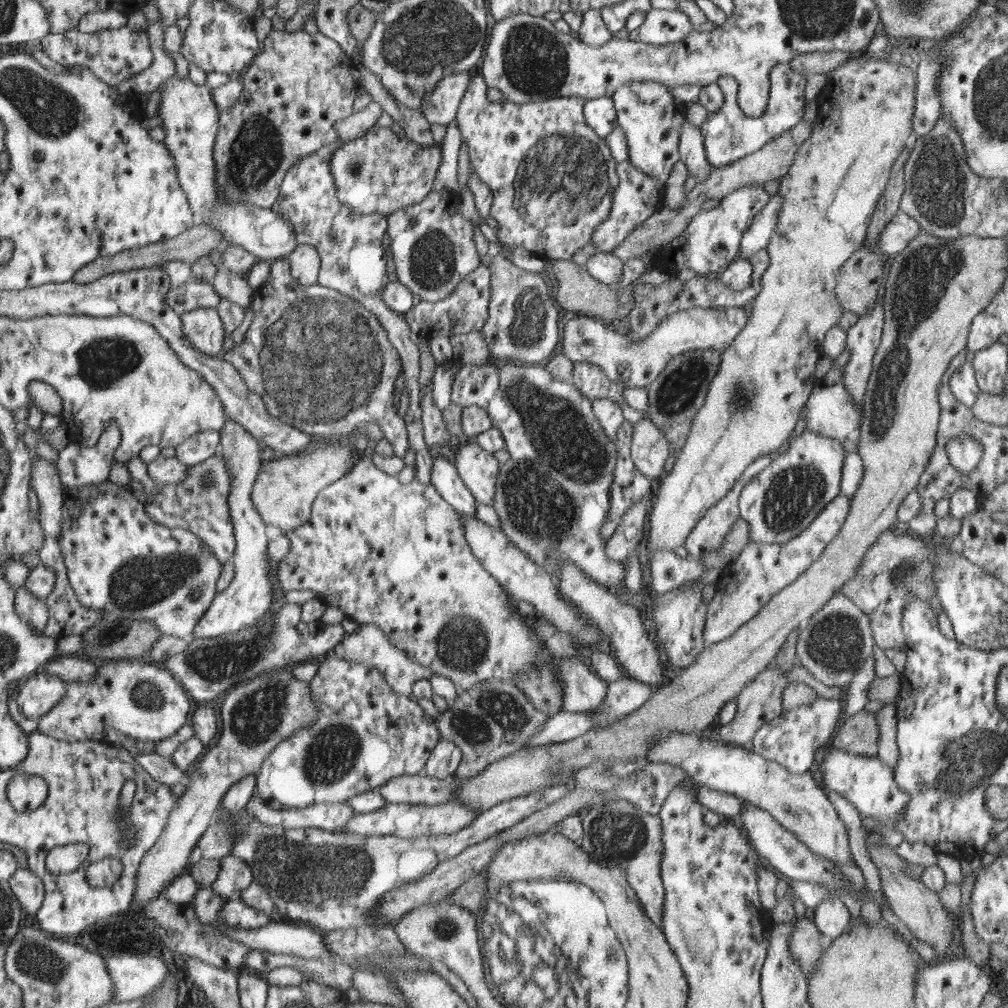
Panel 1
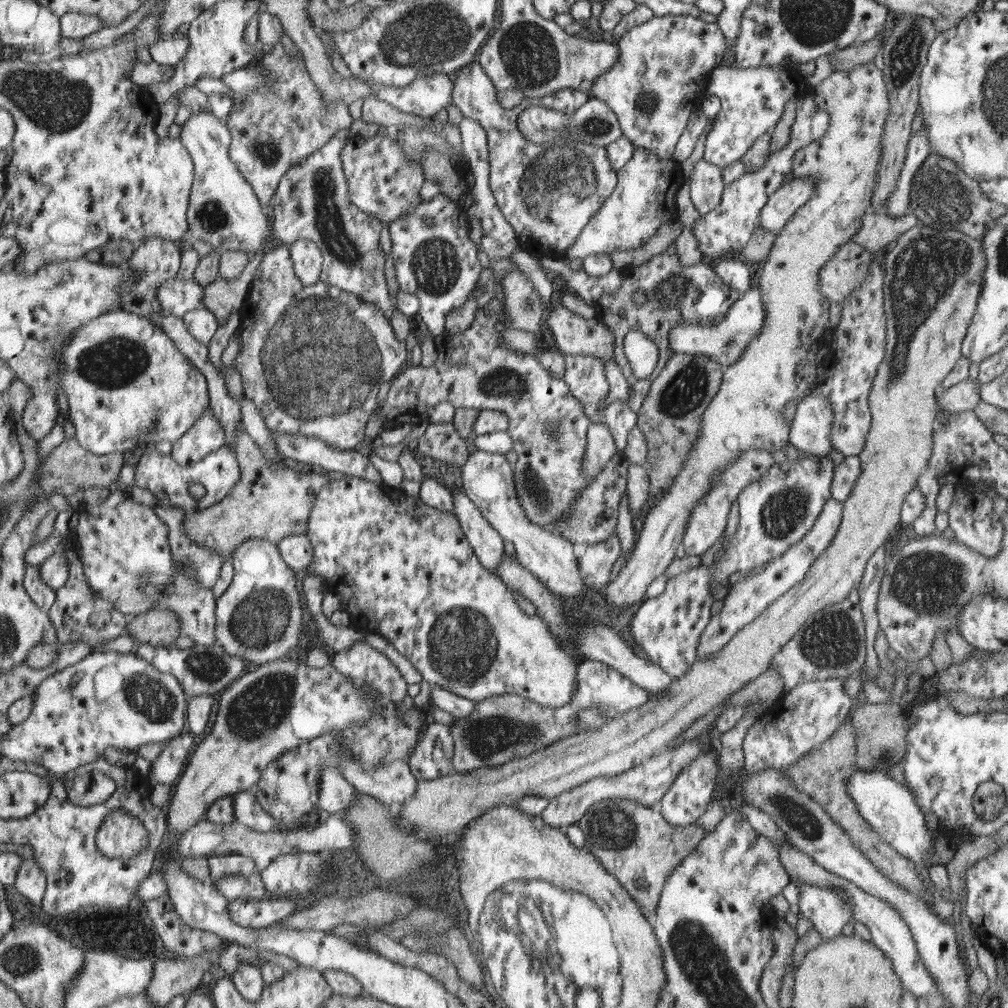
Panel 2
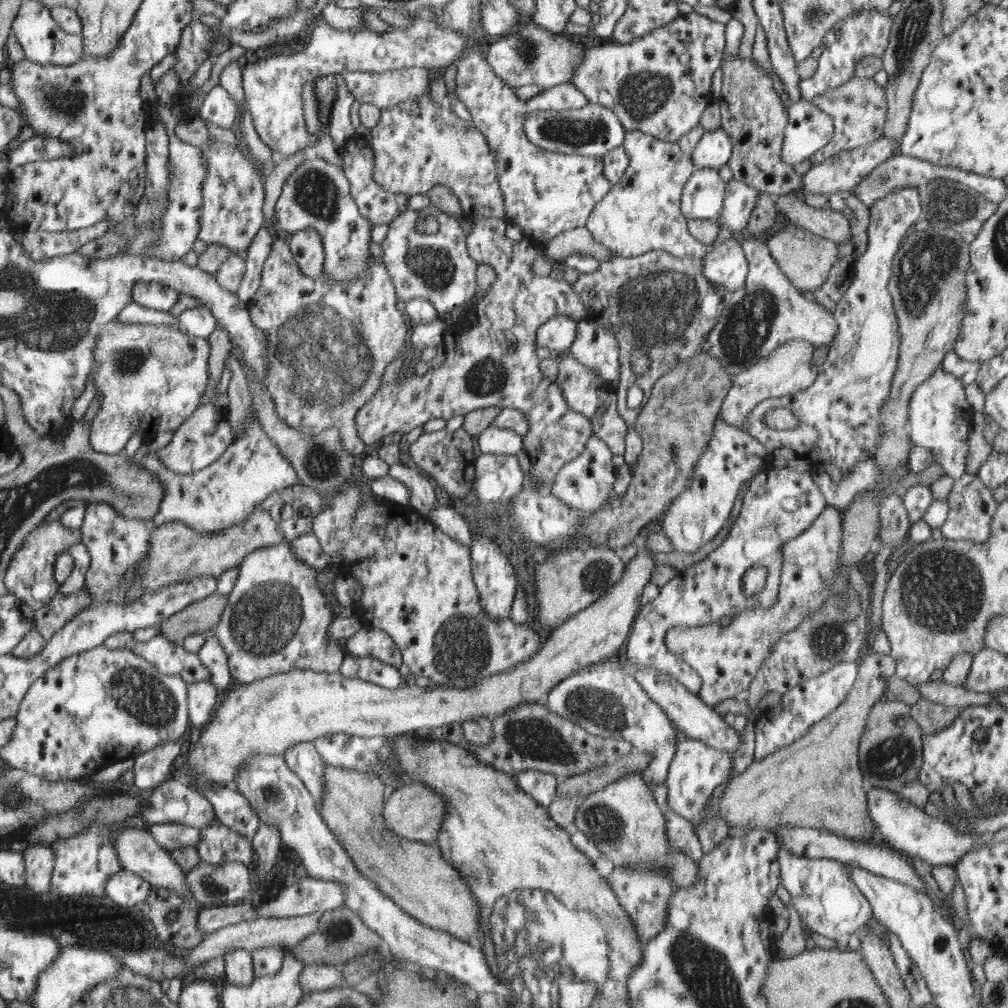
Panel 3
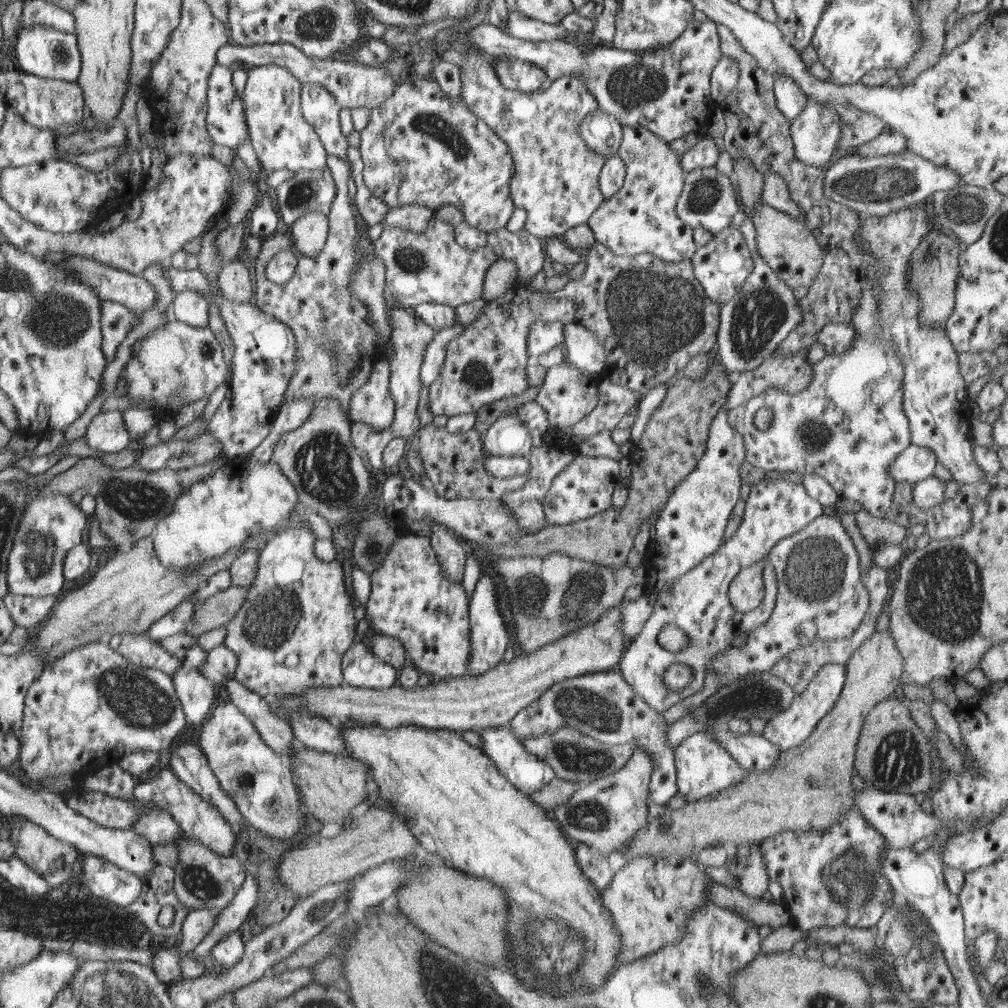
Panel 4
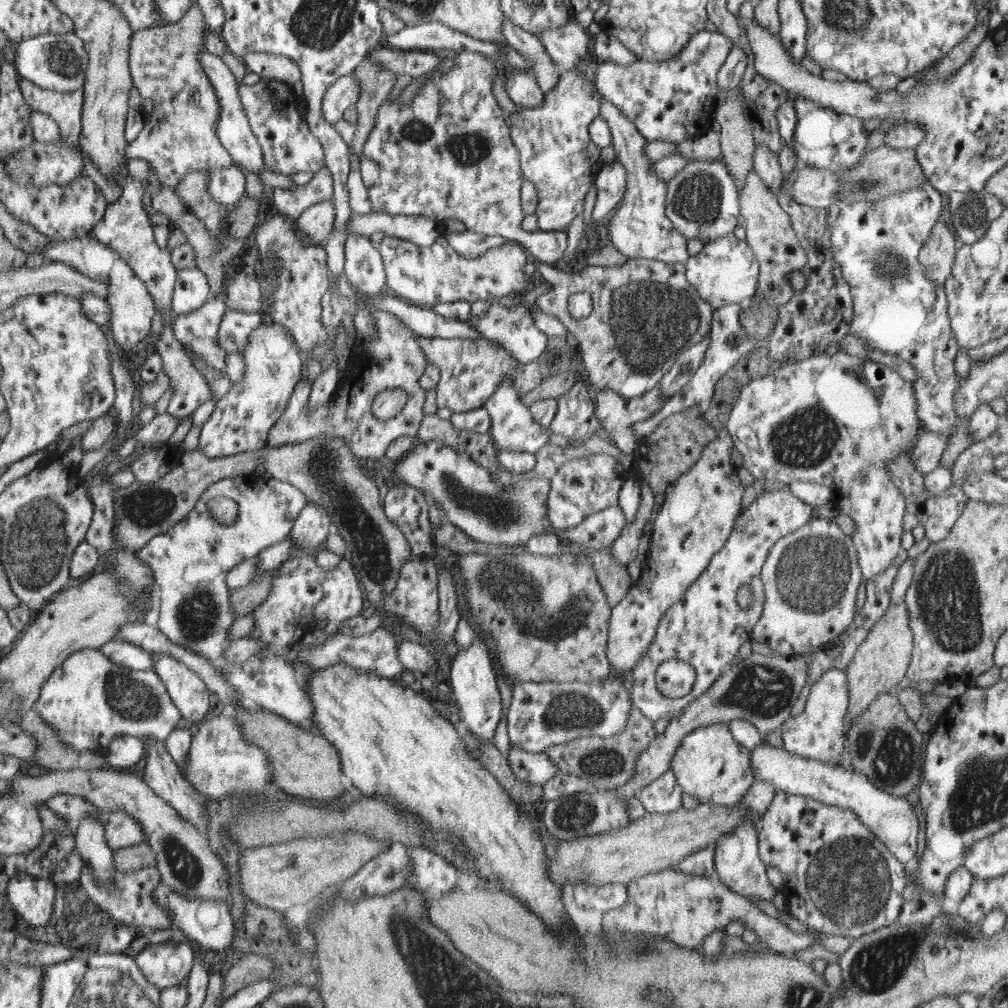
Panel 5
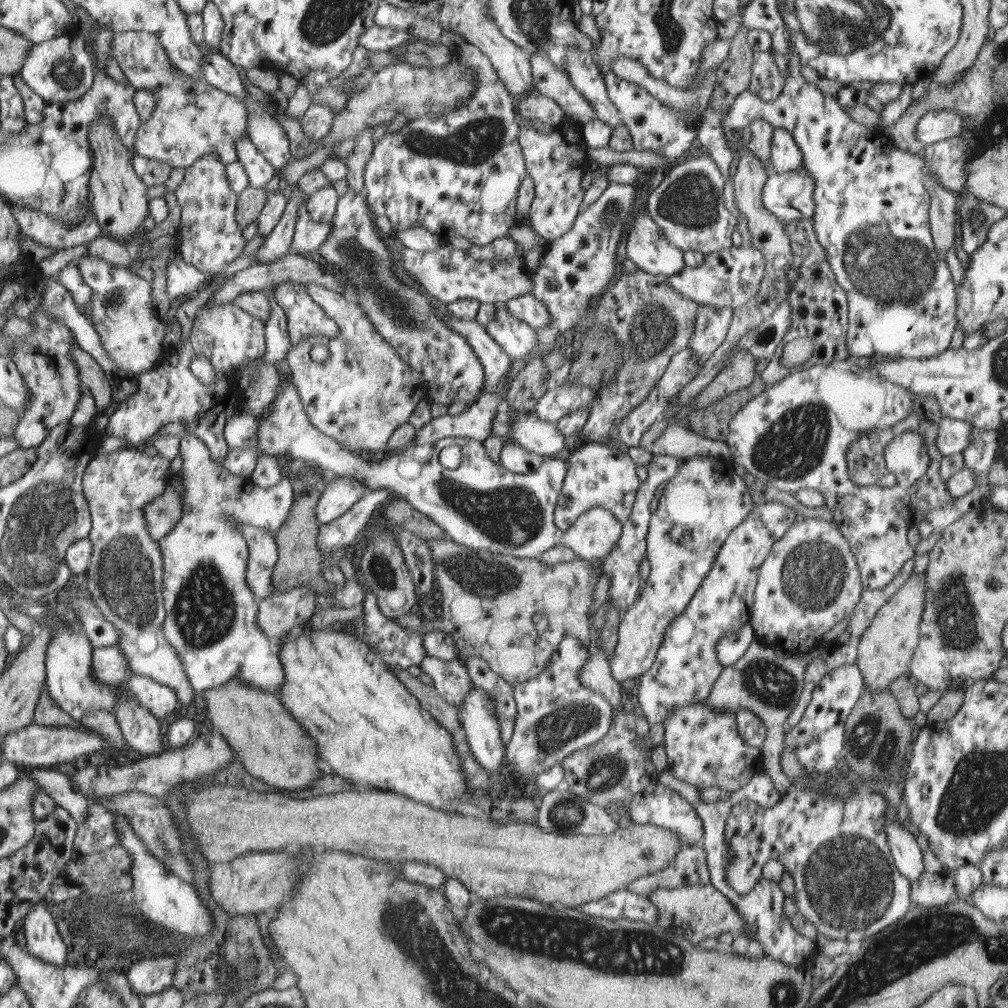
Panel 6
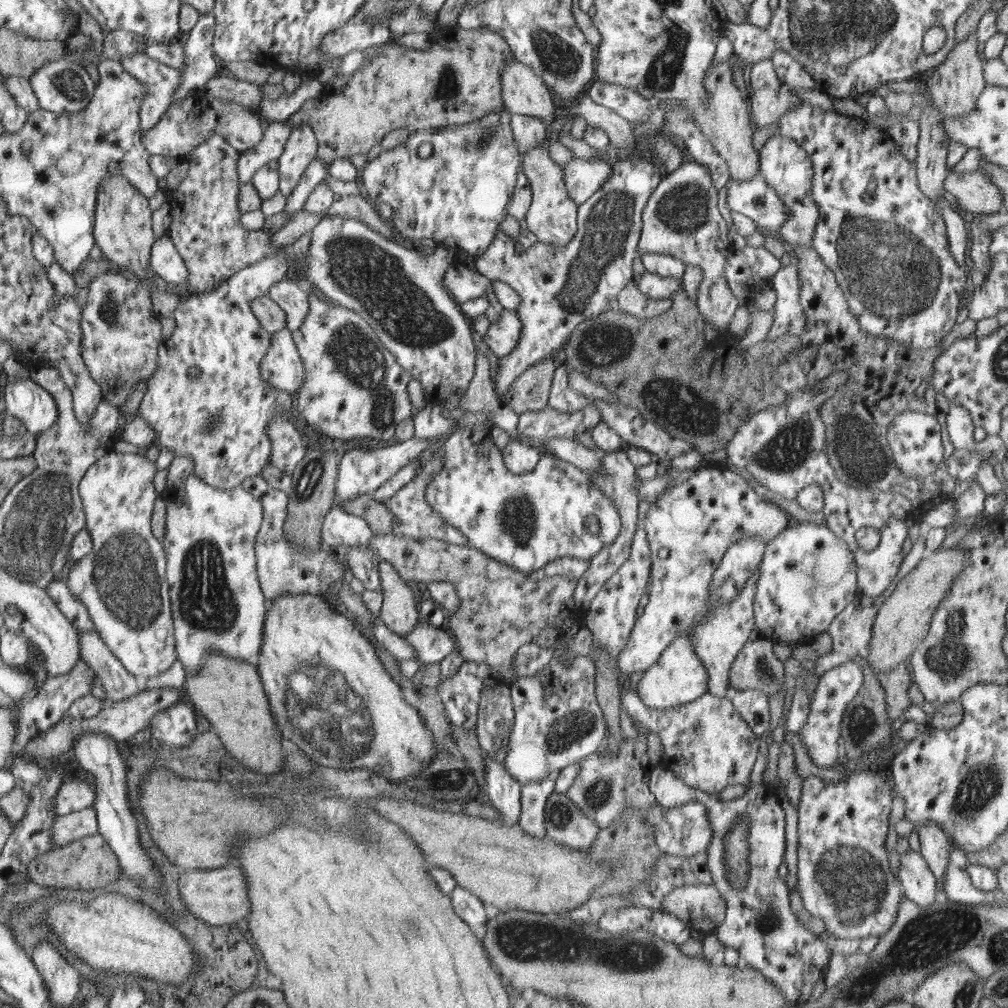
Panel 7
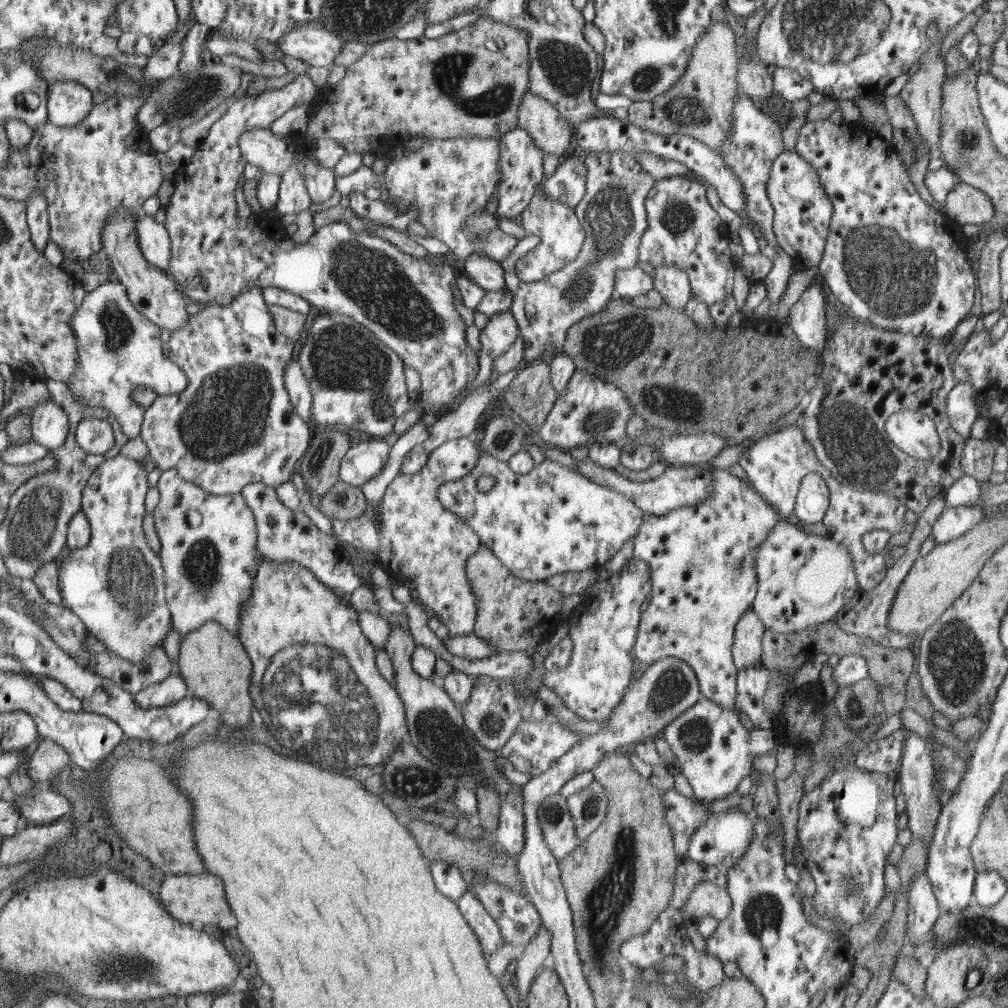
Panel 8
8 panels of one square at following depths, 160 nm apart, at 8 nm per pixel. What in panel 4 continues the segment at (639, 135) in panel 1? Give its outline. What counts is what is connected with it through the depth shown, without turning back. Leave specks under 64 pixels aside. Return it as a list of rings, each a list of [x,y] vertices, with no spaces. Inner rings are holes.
[[[708,18],[705,22],[693,21],[674,42],[669,42],[656,50],[643,52],[641,62],[624,64],[624,54],[621,50],[612,50],[612,45],[600,43],[591,50],[564,40],[550,42],[526,41],[511,37],[497,26],[482,23],[467,32],[467,42],[471,42],[476,50],[492,60],[502,58],[517,58],[530,64],[539,66],[555,81],[564,75],[582,75],[589,89],[596,97],[599,109],[614,116],[621,126],[643,127],[662,141],[670,144],[690,132],[700,132],[706,128],[711,120],[710,114],[714,110],[714,102],[710,102],[711,74],[717,62],[721,59],[721,44],[719,35],[722,32],[720,24]]]

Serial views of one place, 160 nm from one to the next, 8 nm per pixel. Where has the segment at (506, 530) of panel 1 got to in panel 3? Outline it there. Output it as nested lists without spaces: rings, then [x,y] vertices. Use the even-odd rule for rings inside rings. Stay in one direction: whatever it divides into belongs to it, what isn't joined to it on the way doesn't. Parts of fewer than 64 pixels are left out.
[[[481,218],[473,220],[476,225],[466,237],[466,247],[474,250],[474,258],[478,262],[488,264],[497,274],[492,290],[478,303],[471,307],[471,311],[464,318],[447,327],[444,337],[445,354],[447,360],[444,365],[430,368],[427,379],[420,379],[412,374],[405,373],[395,381],[382,383],[367,405],[362,406],[357,414],[358,434],[365,439],[366,444],[382,440],[384,436],[392,434],[404,435],[417,426],[432,418],[448,420],[456,415],[465,416],[477,409],[486,409],[490,406],[496,408],[514,408],[522,411],[529,420],[529,433],[523,435],[524,450],[531,460],[529,473],[537,482],[538,492],[550,494],[553,480],[562,465],[569,466],[586,449],[592,434],[591,420],[583,414],[570,411],[562,389],[555,379],[542,374],[540,358],[537,355],[537,330],[557,314],[567,315],[576,321],[588,319],[585,306],[568,281],[554,280],[532,273],[532,263],[543,255],[543,247],[527,238],[516,242],[506,238],[505,218]]]

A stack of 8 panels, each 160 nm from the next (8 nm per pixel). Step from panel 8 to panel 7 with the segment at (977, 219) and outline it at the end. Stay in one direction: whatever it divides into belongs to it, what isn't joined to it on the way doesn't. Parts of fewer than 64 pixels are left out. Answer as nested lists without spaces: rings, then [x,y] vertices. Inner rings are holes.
[[[954,172],[947,174],[944,191],[949,192],[968,217],[992,214],[1003,210],[1004,197],[996,185],[992,185],[985,172]]]

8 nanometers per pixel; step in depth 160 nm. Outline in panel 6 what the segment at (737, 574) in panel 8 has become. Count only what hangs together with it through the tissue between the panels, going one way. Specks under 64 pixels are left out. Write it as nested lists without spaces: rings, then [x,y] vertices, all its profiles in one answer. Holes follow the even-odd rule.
[[[693,456],[683,459],[676,476],[673,476],[656,503],[647,532],[647,558],[650,575],[638,599],[626,613],[621,614],[618,624],[618,643],[610,660],[614,679],[620,683],[642,677],[656,661],[658,649],[662,645],[664,633],[674,618],[683,614],[690,599],[702,584],[704,577],[711,571],[716,555],[727,536],[749,516],[755,507],[751,494],[744,483],[741,471],[732,470],[732,462],[722,462],[716,456]],[[744,624],[736,632],[730,632],[728,636],[720,638],[717,649],[718,663],[722,667],[732,666],[744,656],[746,649],[755,639],[755,632],[751,624]]]

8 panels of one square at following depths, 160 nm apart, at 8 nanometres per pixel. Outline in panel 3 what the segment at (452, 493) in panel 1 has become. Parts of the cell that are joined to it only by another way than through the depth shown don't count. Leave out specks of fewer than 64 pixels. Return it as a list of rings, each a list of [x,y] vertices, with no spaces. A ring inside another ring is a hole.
[[[482,534],[473,535],[469,551],[472,555],[473,578],[476,580],[477,590],[481,592],[482,609],[492,617],[492,621],[504,620],[510,616],[512,600],[516,594],[514,568],[497,544],[496,539],[484,537]]]

